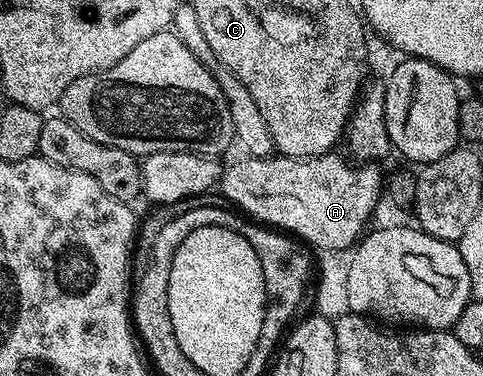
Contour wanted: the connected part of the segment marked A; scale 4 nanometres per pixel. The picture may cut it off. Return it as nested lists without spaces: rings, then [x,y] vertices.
[[[336,153],[316,155],[313,159],[243,158],[223,168],[218,180],[218,191],[221,191],[230,202],[237,203],[241,207],[237,208],[245,216],[269,228],[279,229],[303,241],[309,248],[318,247],[317,249],[321,252],[347,252],[365,234],[369,226],[367,225],[368,218],[375,213],[376,206],[380,203],[380,193],[382,197],[382,173],[380,177],[380,171],[376,168],[378,166],[354,165],[356,167],[351,167],[346,160],[339,159]]]

